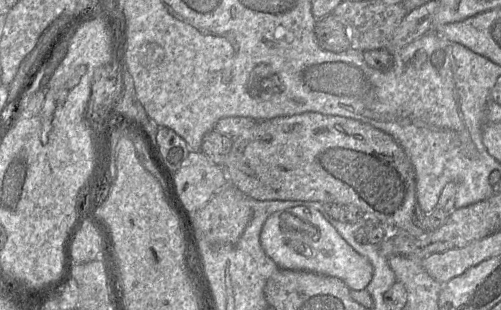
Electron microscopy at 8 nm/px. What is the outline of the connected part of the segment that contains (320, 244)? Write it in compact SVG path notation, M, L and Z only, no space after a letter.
M299 206L272 214L260 232L260 244L280 269L307 271L342 280L350 290L364 290L373 276L368 259L358 254L314 208Z

